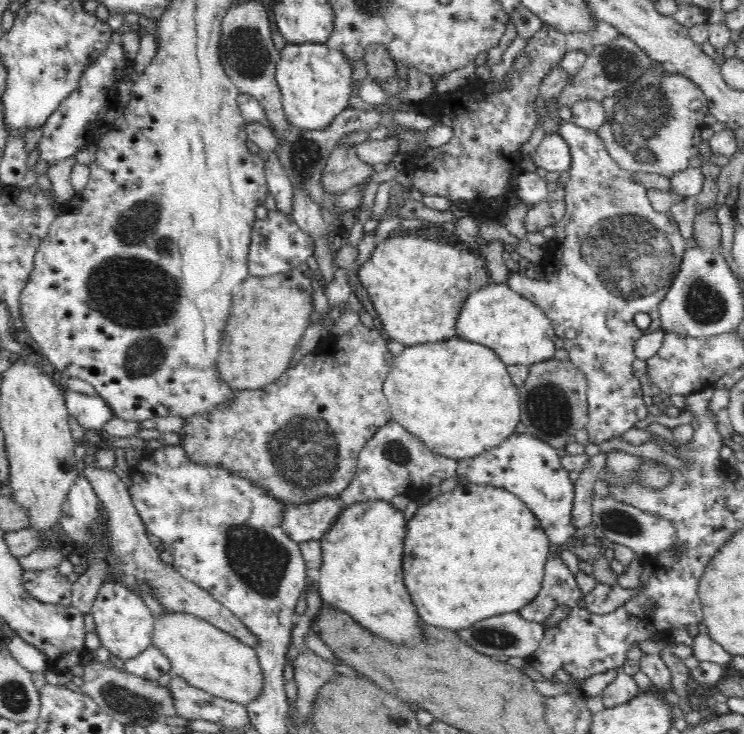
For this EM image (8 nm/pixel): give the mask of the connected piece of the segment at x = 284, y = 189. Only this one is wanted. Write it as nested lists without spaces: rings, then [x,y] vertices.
[[[275,152],[270,153],[270,158],[265,163],[265,177],[267,178],[270,197],[274,198],[276,203],[276,209],[282,211],[284,215],[292,215],[294,210],[294,189]]]

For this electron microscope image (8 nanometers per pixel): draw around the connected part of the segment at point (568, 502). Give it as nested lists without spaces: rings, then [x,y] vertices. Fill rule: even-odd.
[[[513,432],[500,444],[472,458],[457,461],[458,485],[492,485],[514,493],[540,521],[549,542],[557,549],[576,538],[577,528],[572,522],[574,486],[558,456],[558,449],[527,433]]]

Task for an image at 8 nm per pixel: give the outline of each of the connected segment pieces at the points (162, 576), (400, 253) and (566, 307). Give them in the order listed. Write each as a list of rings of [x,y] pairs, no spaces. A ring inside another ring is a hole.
[[[84,441],[82,442],[83,447],[80,452],[85,454],[83,458],[85,476],[91,482],[107,512],[109,534],[111,534],[111,540],[113,540],[115,554],[119,558],[119,563],[109,568],[111,577],[124,582],[127,586],[132,585],[132,582],[136,582],[136,580],[147,582],[147,584],[153,586],[155,594],[159,596],[159,603],[164,605],[164,607],[172,609],[173,612],[181,612],[181,614],[193,614],[193,616],[218,627],[219,630],[234,636],[243,644],[258,650],[258,644],[262,644],[262,641],[234,613],[222,607],[222,604],[219,604],[208,591],[203,590],[203,588],[190,582],[190,580],[186,580],[174,569],[173,565],[162,562],[158,550],[150,544],[146,527],[132,499],[130,499],[130,493],[128,493],[126,484],[113,468],[99,466],[97,462],[98,447],[86,445]]]
[[[393,233],[377,243],[368,260],[358,266],[358,277],[373,302],[384,336],[409,347],[455,336],[455,324],[468,295],[489,283],[484,263],[446,242]]]
[[[560,120],[556,134],[567,144],[571,153],[570,177],[560,190],[566,204],[563,217],[555,226],[554,238],[546,242],[545,255],[540,263],[545,280],[523,280],[518,273],[507,278],[506,285],[514,292],[538,305],[551,320],[557,338],[563,340],[569,361],[575,364],[587,378],[589,421],[585,426],[590,442],[598,445],[604,440],[620,438],[638,421],[648,416],[642,399],[640,382],[634,376],[632,362],[636,341],[644,334],[662,330],[659,304],[678,276],[683,254],[674,254],[674,246],[652,222],[644,218],[652,212],[646,186],[634,179],[634,174],[622,169],[608,153],[605,141],[598,131],[587,130],[574,121]],[[645,312],[651,317],[646,330],[634,323],[634,314]]]

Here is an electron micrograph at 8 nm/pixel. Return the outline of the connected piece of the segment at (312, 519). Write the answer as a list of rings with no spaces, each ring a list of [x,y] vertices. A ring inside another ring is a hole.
[[[324,496],[312,502],[285,506],[282,528],[296,542],[322,540],[346,506],[338,503],[339,496]]]

